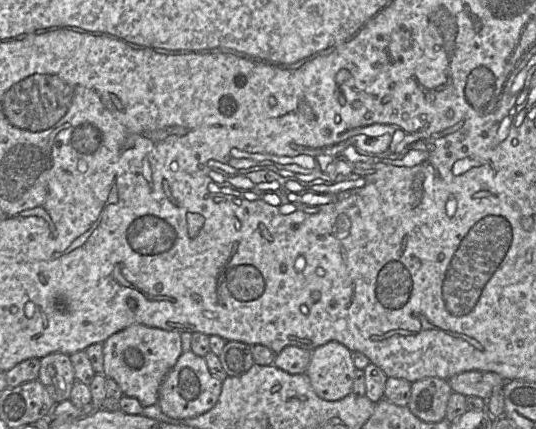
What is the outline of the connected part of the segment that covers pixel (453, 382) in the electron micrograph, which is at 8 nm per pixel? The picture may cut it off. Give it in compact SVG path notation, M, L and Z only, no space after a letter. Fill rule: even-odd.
M465 371L449 378L448 383L455 393L488 399L495 387L504 387L505 380L494 372Z

